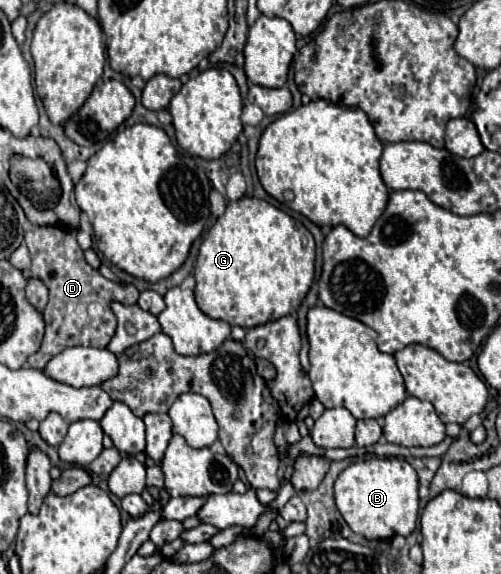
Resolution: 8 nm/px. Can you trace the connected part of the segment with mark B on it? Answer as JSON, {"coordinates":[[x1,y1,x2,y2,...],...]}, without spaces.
{"coordinates":[[371,458,365,462,355,462,347,466,335,480,335,504,349,524,349,528,369,540,387,540,395,534,409,536,417,526,419,494,417,494,417,472,407,460,401,458]]}

